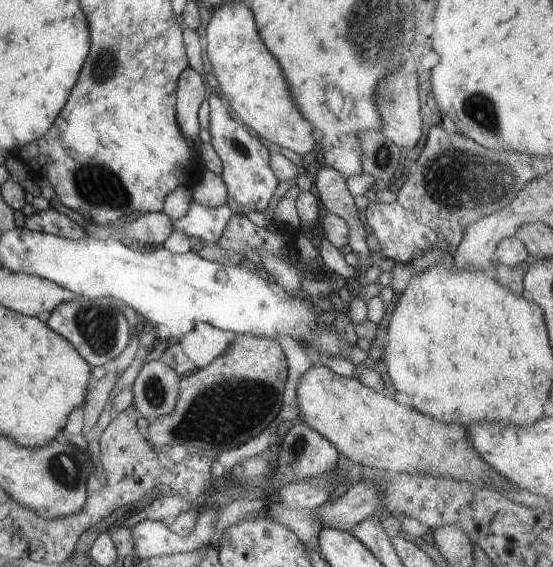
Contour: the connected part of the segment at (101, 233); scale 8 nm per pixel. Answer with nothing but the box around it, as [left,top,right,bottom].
[84,212,174,248]

